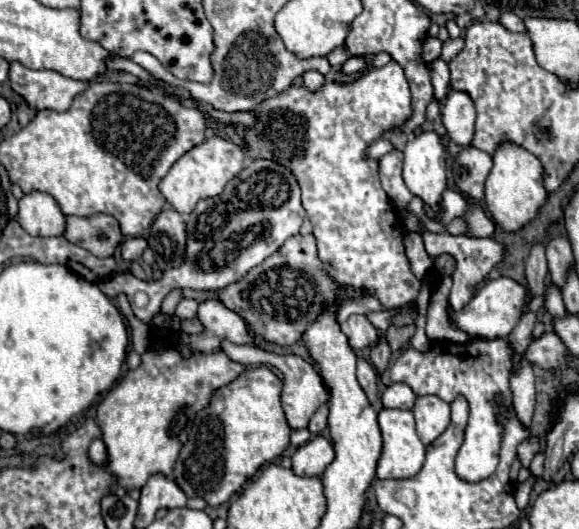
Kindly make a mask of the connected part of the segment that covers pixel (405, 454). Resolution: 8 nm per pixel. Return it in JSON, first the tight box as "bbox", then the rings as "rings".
{"bbox":[376,408,426,480],"rings":[[[382,408],[380,414],[378,414],[378,422],[380,422],[380,430],[382,430],[384,448],[382,448],[382,456],[378,460],[376,476],[380,480],[382,478],[394,478],[394,480],[414,478],[422,470],[426,446],[422,444],[422,440],[418,438],[418,434],[414,430],[414,414],[412,414],[412,410]]]}

